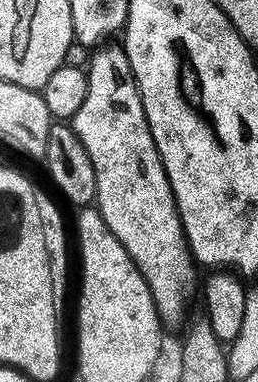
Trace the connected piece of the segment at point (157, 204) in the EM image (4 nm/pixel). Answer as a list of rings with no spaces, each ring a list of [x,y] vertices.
[[[113,43],[102,44],[87,66],[87,99],[83,99],[83,107],[75,111],[71,124],[83,147],[87,147],[87,155],[91,155],[91,163],[95,167],[95,208],[103,215],[103,223],[111,227],[111,235],[115,235],[115,239],[123,243],[127,255],[131,255],[135,267],[143,275],[162,322],[166,326],[177,325],[181,320],[186,320],[185,312],[188,311],[189,300],[193,297],[193,284],[197,281],[199,269],[193,260],[193,254],[189,252],[189,244],[185,242],[185,232],[181,226],[175,195],[171,191],[167,171],[155,147],[155,139],[151,135],[151,127],[143,111],[131,63],[120,44],[109,44]]]

